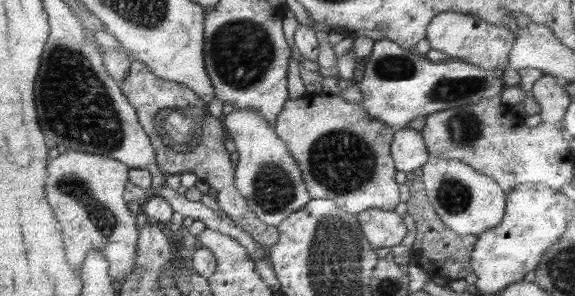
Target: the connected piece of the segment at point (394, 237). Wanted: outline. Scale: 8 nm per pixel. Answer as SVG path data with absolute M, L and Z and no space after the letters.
M369 208L355 216L371 249L397 246L405 235L405 225L393 210Z

